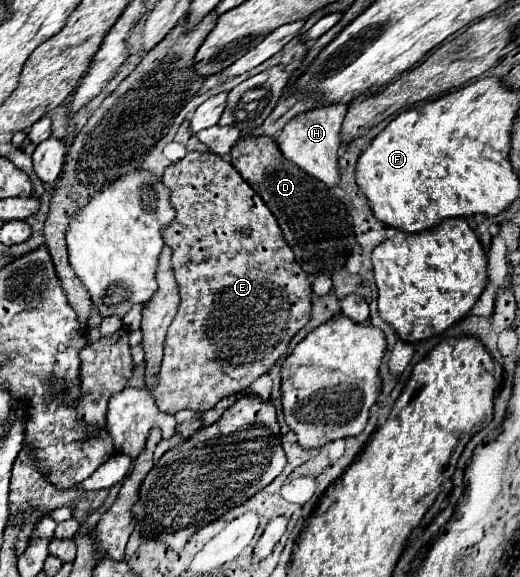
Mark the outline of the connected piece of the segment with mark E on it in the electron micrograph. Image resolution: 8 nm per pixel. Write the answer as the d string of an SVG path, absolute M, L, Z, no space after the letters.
M189 152L183 160L171 164L161 180L169 188L177 210L173 224L167 226L163 236L173 250L180 303L167 332L159 384L151 394L161 412L175 414L183 408L205 412L227 394L249 388L253 380L269 372L287 350L291 338L309 322L313 292L275 216L227 158L211 152Z

